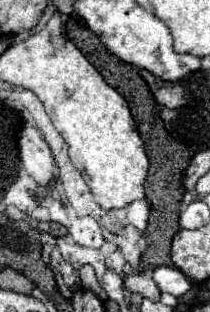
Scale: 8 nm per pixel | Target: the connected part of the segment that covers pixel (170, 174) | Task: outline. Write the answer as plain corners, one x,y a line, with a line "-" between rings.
73,16
67,22
67,36
89,58
89,62
101,72
101,76
107,80
107,84
113,86
117,92
121,92
125,96
125,100
131,106
131,114
137,122
137,130
139,130
143,142
145,142
145,150
147,150
147,156
149,156
149,176
145,180
145,196
147,196
147,202
151,206
151,216
149,216
149,226
145,230
147,250
145,250
145,256
141,256
141,268
143,270
155,270
159,266
173,266
169,250
171,250
173,236
179,232
179,206
181,206
179,202
183,200
183,194
185,194
183,176
185,176
185,170
189,166
191,156
189,156
189,152
183,144
175,142
167,134
163,120
159,116
161,106
155,102
153,94
149,92
145,80
141,78
141,74
135,66
119,60
115,54
105,50
101,40
77,16

